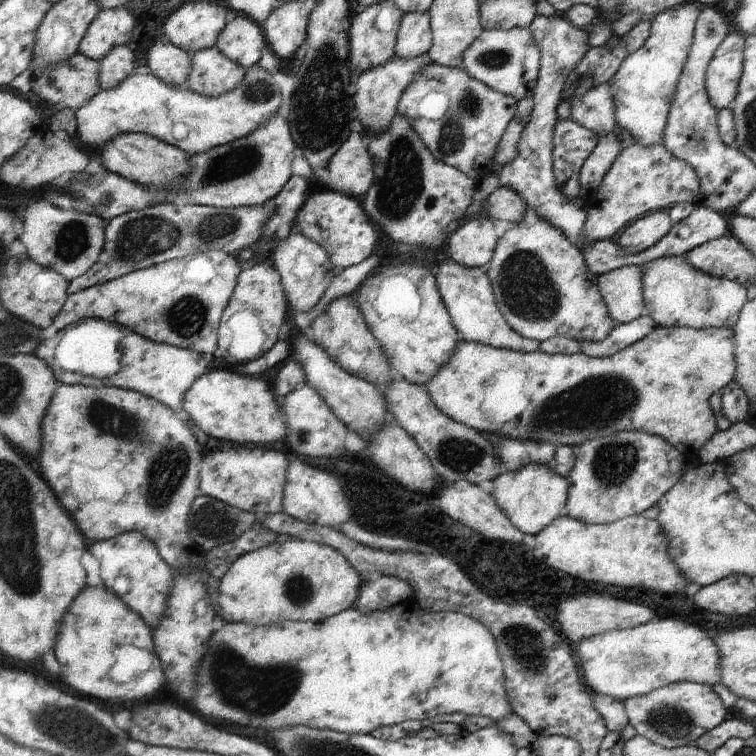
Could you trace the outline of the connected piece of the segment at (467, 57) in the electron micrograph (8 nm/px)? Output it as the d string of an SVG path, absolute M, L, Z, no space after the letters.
M528 29L483 30L478 40L474 40L462 56L463 69L492 90L514 96L518 101L533 96L541 55Z

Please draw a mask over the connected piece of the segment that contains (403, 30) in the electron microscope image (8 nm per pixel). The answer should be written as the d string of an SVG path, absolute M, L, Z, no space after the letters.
M429 13L403 14L395 44L396 57L416 58L416 56L426 54L432 42Z

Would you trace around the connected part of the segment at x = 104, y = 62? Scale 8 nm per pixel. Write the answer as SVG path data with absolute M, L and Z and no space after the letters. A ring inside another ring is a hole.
M127 45L112 48L102 60L99 60L100 74L98 84L101 89L112 90L122 84L128 76L135 72L134 52Z

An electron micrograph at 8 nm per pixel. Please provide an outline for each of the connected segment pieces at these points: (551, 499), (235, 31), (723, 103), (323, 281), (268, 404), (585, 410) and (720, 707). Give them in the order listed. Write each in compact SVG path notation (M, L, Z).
M528 464L518 472L501 473L492 480L494 492L492 498L510 519L510 522L524 534L535 535L542 532L555 518L562 516L565 510L568 484L567 478L556 474L549 466Z
M240 14L231 19L218 35L215 47L232 62L248 70L258 65L267 51L267 42L261 25Z
M728 33L710 60L706 74L706 94L718 111L730 108L736 98L743 71L745 36Z
M290 231L285 238L274 238L271 242L275 269L280 273L287 306L294 312L310 312L334 278L334 265L322 246L306 238L301 231Z
M208 368L184 394L183 416L216 440L242 446L276 444L286 440L289 431L275 397L270 384L259 376L236 374L224 368Z
M657 326L642 340L619 350L610 358L594 358L582 352L580 354L546 354L540 348L538 352L523 353L461 340L456 344L456 350L454 350L452 358L444 366L440 366L440 370L434 374L434 378L426 384L425 390L432 402L438 407L438 410L441 410L452 420L477 430L480 434L494 434L494 436L512 437L513 439L523 439L524 441L544 441L544 444L552 444L552 446L574 446L584 444L584 442L595 438L610 436L610 432L638 431L660 436L674 448L677 448L678 452L696 457L702 450L702 446L718 432L715 416L712 408L710 408L709 398L715 392L722 390L730 382L734 381L737 366L734 358L734 344L734 330L732 330L732 327L693 329L692 327L668 328Z
M691 682L669 684L646 695L628 698L622 704L636 734L667 749L685 747L688 742L694 742L722 724L728 714L727 706L714 692L713 686Z

